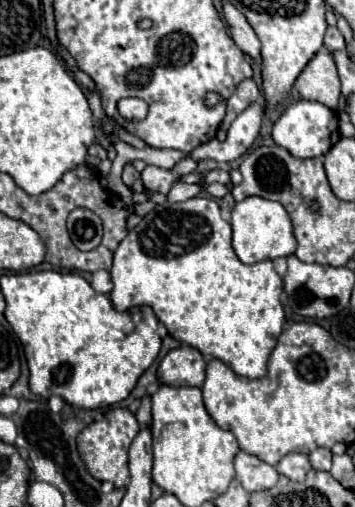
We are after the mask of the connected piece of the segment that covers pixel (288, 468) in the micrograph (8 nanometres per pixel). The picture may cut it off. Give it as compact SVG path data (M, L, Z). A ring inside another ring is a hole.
M291 452L287 454L277 466L277 472L287 476L289 480L293 482L303 482L307 472L311 470L311 464L309 464L309 458L305 454L297 454L297 452Z

